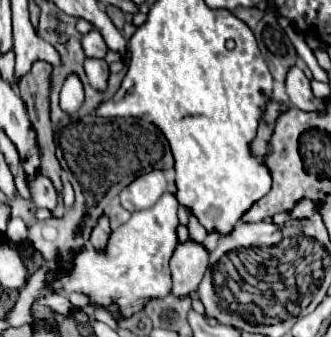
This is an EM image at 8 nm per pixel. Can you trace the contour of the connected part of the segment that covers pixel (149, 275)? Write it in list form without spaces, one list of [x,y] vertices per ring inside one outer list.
[[[165,193],[153,207],[131,213],[131,219],[111,233],[107,249],[95,251],[93,247],[83,249],[75,257],[75,269],[71,273],[55,271],[49,273],[49,289],[59,293],[79,291],[91,297],[93,303],[109,305],[117,303],[123,315],[133,315],[153,297],[165,297],[171,293],[169,259],[177,247],[177,217],[179,203],[173,193]]]

